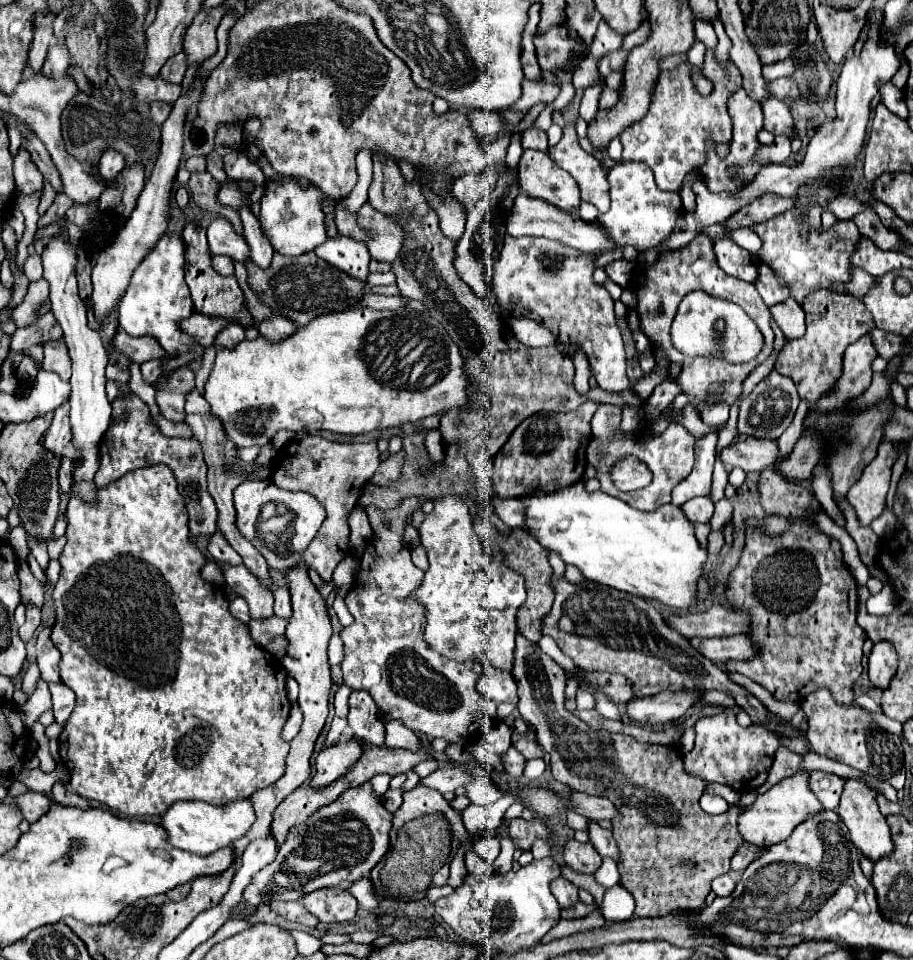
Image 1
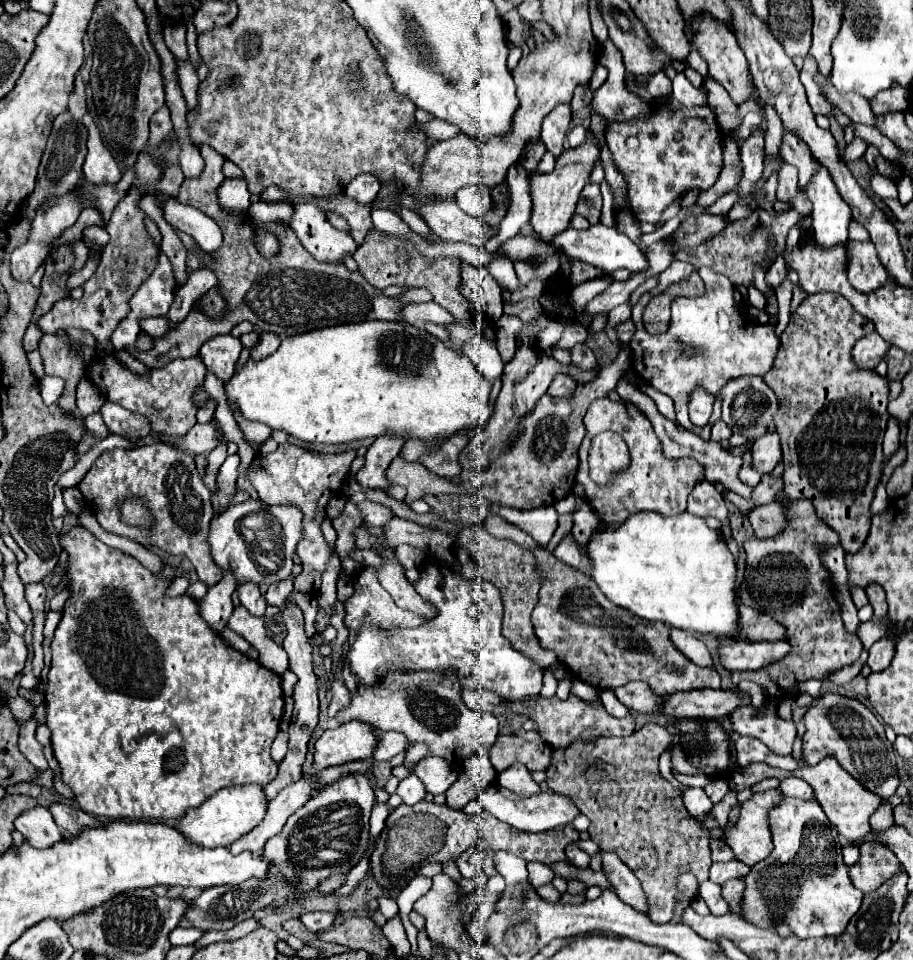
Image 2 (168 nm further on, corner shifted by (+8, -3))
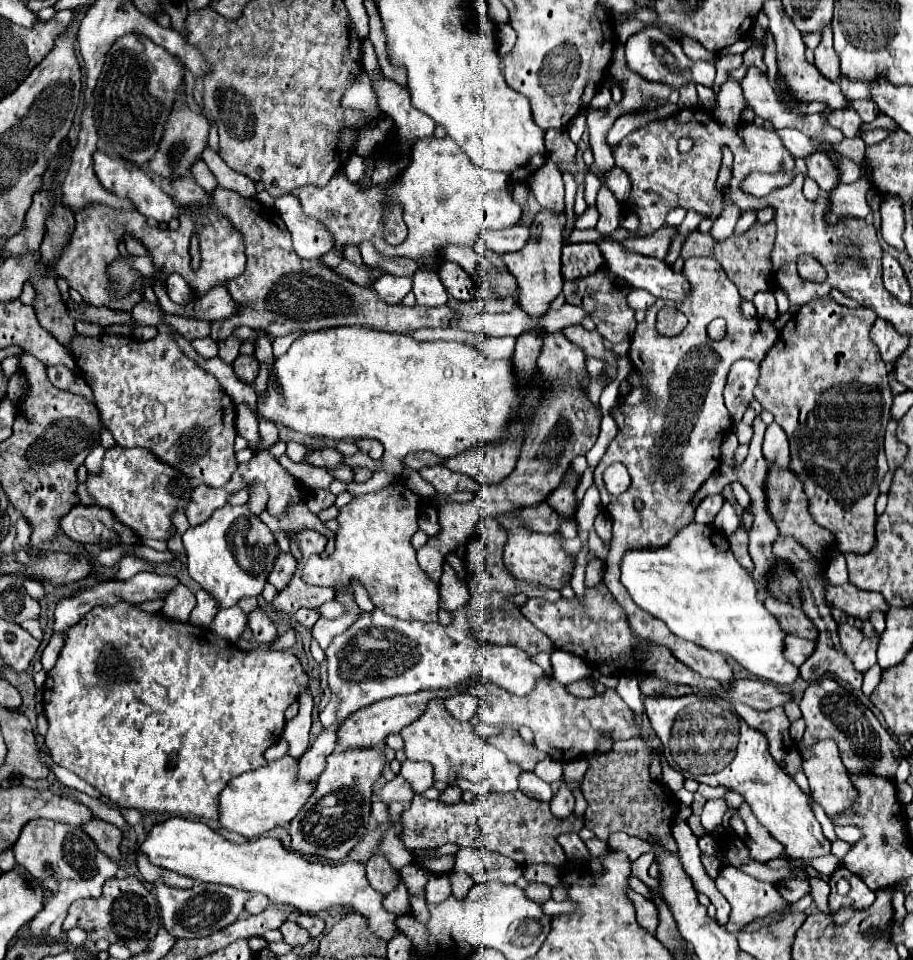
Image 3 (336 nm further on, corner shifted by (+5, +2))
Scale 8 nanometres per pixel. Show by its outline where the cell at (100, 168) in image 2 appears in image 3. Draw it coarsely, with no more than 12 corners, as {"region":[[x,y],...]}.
{"region":[[93,155],[105,189],[129,197],[141,215],[169,223],[179,205],[139,169]]}

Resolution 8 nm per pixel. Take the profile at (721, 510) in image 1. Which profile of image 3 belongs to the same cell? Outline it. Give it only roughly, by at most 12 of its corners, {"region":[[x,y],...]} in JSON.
{"region":[[715,527],[629,549],[633,603],[791,685],[785,633]]}

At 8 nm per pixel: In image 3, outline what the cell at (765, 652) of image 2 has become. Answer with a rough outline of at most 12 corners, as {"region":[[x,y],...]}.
{"region":[[787,635],[783,655],[801,667],[815,649],[813,641]]}

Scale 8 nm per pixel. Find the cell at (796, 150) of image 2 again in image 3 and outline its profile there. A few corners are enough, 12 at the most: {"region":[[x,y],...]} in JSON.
{"region":[[825,153],[805,159],[809,177],[821,191],[831,191],[839,179]]}

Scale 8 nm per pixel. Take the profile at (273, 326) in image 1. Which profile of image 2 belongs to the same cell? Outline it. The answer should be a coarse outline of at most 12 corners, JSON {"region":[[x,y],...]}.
{"region":[[260,334],[260,342],[250,350],[250,358],[262,360],[278,346],[276,334]]}

